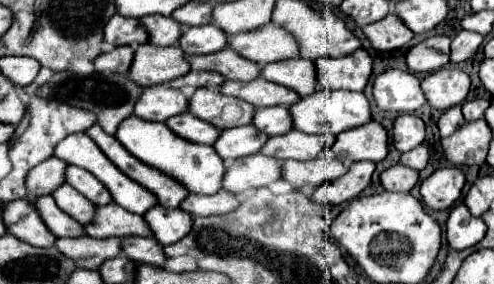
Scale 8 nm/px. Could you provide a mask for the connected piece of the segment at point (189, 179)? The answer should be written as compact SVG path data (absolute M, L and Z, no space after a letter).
M130 115L128 119L124 119L124 123L120 123L120 127L116 131L116 139L142 163L156 167L162 173L174 177L190 193L212 195L222 189L220 179L224 177L226 167L224 167L224 161L220 159L220 155L216 155L216 149L210 145L198 145L198 143L180 139L176 133L172 133L168 129L166 123L148 123L144 119L138 119L136 115Z

